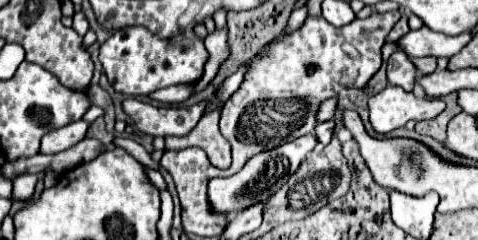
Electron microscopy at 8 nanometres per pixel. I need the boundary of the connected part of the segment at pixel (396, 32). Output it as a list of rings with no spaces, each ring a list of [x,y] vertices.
[[[402,16],[400,20],[398,20],[398,24],[392,28],[392,32],[388,34],[388,38],[386,38],[386,42],[398,42],[404,34],[408,34],[410,32],[410,28],[408,28],[408,18],[406,16]]]

